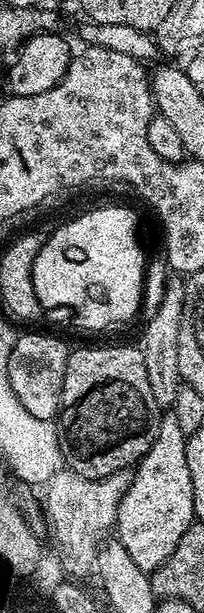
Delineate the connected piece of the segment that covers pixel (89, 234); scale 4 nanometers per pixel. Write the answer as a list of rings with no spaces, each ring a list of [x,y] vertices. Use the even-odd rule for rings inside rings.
[[[96,208],[93,212],[84,212],[73,220],[68,220],[53,236],[49,235],[44,241],[38,258],[34,258],[34,270],[32,271],[34,282],[34,294],[38,294],[38,302],[41,309],[69,308],[76,312],[76,316],[88,328],[104,328],[107,324],[120,324],[128,320],[140,308],[140,295],[144,292],[144,252],[140,249],[140,236],[136,233],[136,216],[128,208]]]

